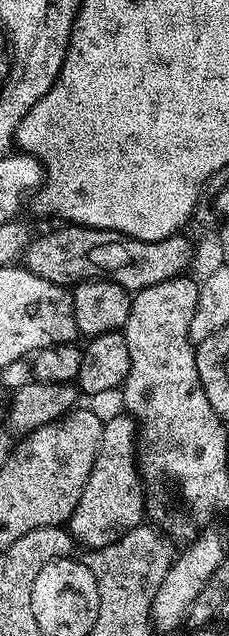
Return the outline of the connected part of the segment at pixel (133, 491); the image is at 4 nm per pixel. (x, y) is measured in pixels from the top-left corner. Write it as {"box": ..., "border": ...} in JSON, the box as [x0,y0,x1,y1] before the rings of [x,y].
{"box":[67,415,146,549],"border":[[[128,415],[113,416],[104,421],[101,445],[91,474],[83,486],[83,494],[67,522],[67,531],[74,541],[86,544],[86,549],[105,548],[133,528],[142,527],[146,519],[145,496],[141,477],[137,475],[135,459],[135,424]]]}

